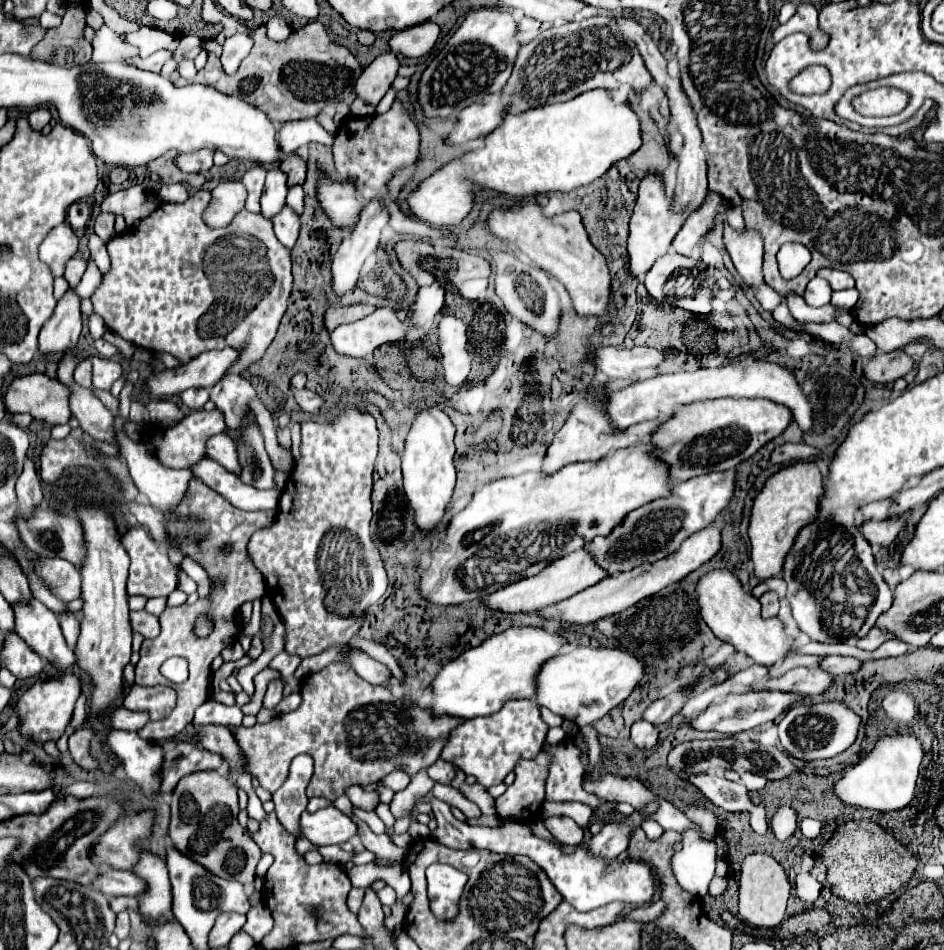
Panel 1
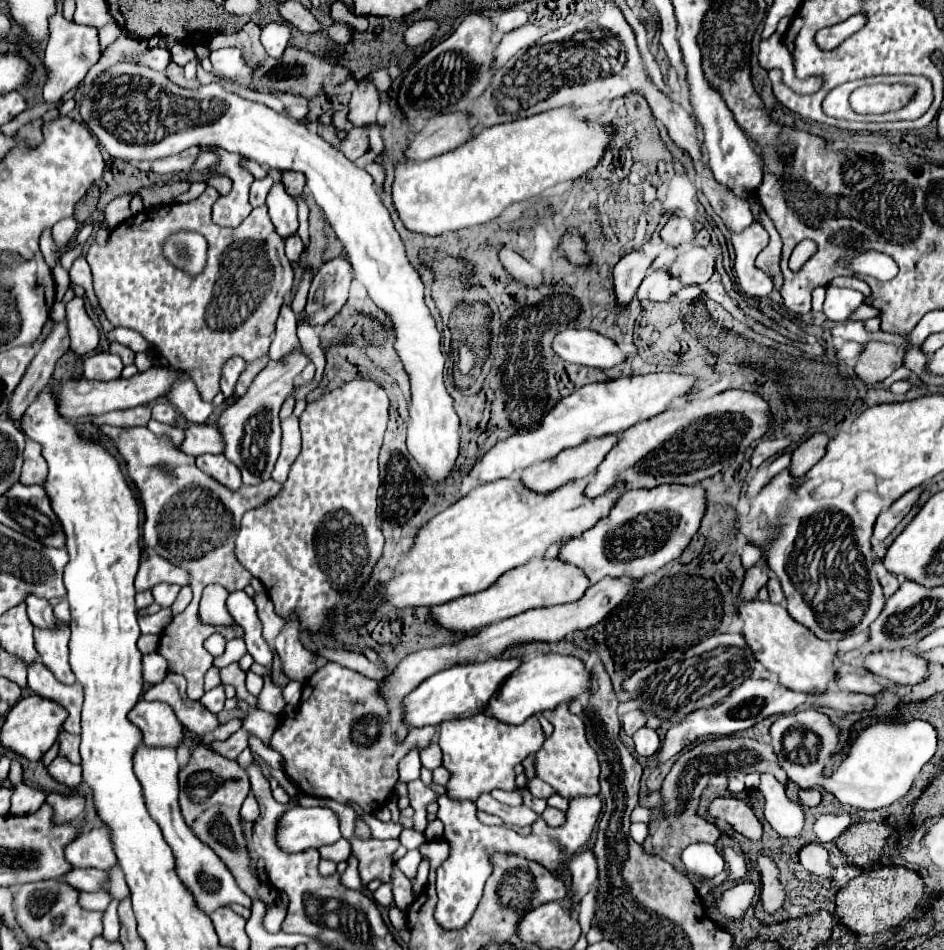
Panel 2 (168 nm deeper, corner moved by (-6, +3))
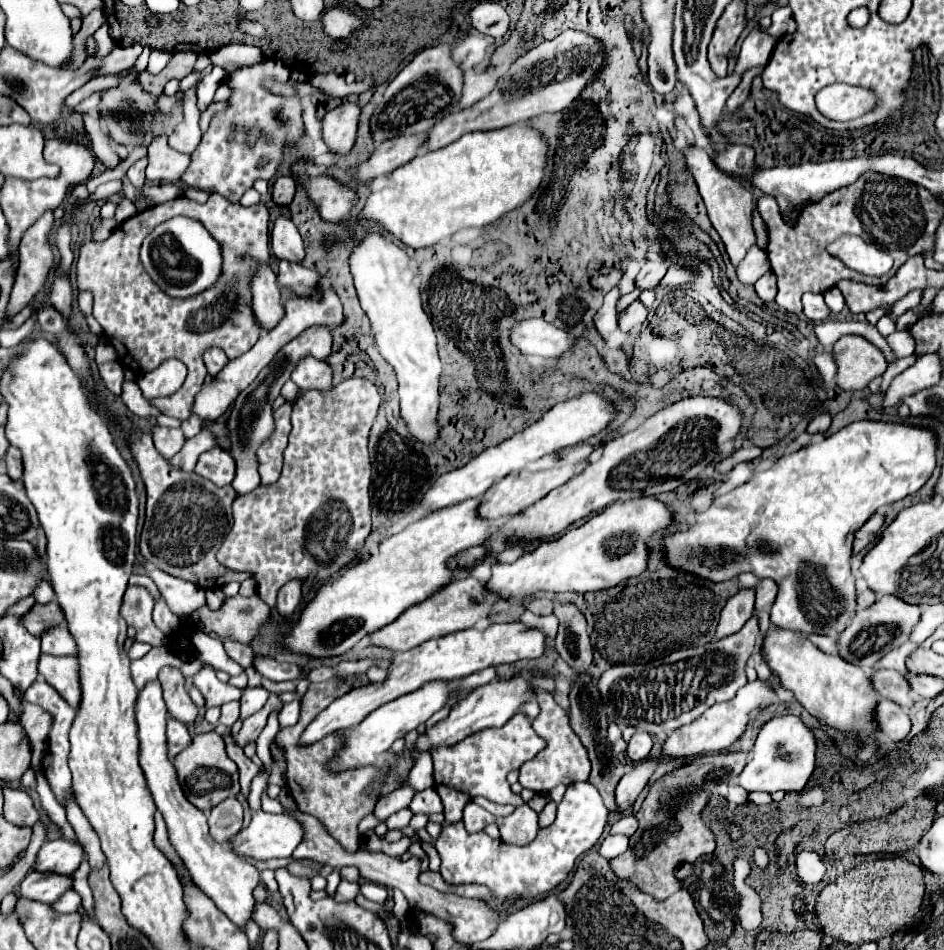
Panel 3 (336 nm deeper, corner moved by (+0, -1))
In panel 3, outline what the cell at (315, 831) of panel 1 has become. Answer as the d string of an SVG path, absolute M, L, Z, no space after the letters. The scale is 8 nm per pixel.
M253 813L249 825L229 839L233 853L257 861L289 857L303 841L303 827L289 815Z

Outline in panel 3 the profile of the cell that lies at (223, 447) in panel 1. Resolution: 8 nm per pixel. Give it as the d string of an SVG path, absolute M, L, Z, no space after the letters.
M155 425L151 429L151 437L153 437L153 443L155 443L157 451L161 451L161 455L165 459L171 459L173 453L177 453L185 443L185 437L181 435L181 429L171 429L171 427Z

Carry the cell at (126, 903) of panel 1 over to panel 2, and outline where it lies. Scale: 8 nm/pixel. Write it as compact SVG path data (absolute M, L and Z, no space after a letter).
M97 891L97 893L83 893L79 901L83 903L83 907L87 907L87 909L91 909L91 911L105 911L105 909L109 907L111 899L113 899L111 893L107 893L107 891Z

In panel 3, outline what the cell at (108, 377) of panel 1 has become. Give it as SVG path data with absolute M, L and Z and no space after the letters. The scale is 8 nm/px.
M109 361L109 363L99 365L97 369L99 369L99 375L101 375L103 385L105 385L113 395L121 395L121 393L123 393L121 385L123 385L123 381L125 381L125 377L123 377L123 367L121 367L117 361Z

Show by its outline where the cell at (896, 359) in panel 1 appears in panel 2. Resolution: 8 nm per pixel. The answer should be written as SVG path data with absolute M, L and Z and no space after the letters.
M871 341L859 357L855 373L867 383L883 383L897 367L901 367L901 351L891 343Z

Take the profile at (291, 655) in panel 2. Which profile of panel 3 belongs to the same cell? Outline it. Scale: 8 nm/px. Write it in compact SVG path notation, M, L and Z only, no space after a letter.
M293 581L289 585L283 585L279 595L277 595L277 609L281 615L291 615L299 601L301 601L301 581Z

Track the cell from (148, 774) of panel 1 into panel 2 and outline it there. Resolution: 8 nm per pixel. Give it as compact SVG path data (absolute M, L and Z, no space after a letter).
M141 743L135 749L133 769L143 787L147 809L149 809L151 817L155 819L155 823L161 827L163 837L175 855L175 871L177 871L179 879L185 883L185 887L191 891L191 895L195 897L195 905L205 915L211 915L213 911L227 907L231 903L251 907L249 895L239 889L239 885L235 883L235 877L225 867L225 863L205 843L201 843L193 835L193 831L185 825L185 821L181 817L179 803L177 803L177 795L179 795L177 749L175 747L147 747L145 743Z

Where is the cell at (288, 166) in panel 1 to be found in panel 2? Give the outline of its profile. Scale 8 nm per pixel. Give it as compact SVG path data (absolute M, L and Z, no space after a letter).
M283 171L283 185L291 197L299 197L305 189L305 175L295 171Z

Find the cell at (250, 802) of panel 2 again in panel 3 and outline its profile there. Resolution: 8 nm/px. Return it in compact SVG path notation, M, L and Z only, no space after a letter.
M235 797L225 799L223 803L215 805L209 811L209 827L211 827L211 835L219 841L219 843L227 843L229 837L233 837L235 833L241 831L243 827L243 807Z

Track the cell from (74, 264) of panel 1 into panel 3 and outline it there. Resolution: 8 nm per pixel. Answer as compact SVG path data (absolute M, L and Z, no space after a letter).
M45 211L21 237L21 243L19 243L19 253L21 253L21 259L19 259L19 271L17 271L17 279L15 279L15 285L13 285L13 291L11 291L11 301L7 305L7 317L13 317L17 315L25 305L31 303L31 299L35 297L35 293L43 287L43 281L45 277L49 275L53 263L57 261L55 255L53 255L53 247L49 243L49 235L51 235L51 229L53 229L53 211Z

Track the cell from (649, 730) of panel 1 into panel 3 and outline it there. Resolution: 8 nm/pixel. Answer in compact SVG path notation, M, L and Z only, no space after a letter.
M639 731L639 733L635 733L635 735L631 737L631 741L629 741L629 745L627 745L627 757L629 757L631 761L635 761L635 763L645 761L645 759L649 757L649 753L651 753L651 747L653 747L653 741L651 741L649 733Z

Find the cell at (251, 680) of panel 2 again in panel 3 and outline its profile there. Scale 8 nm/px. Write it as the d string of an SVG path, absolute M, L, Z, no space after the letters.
M247 687L245 693L243 693L243 699L241 699L241 717L239 719L245 721L249 715L257 713L265 705L267 697L269 697L267 689L263 689L263 687L255 687L255 689Z

